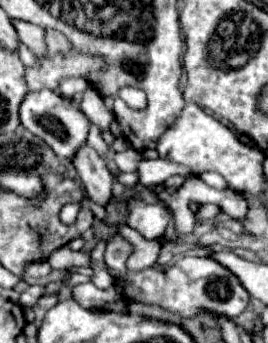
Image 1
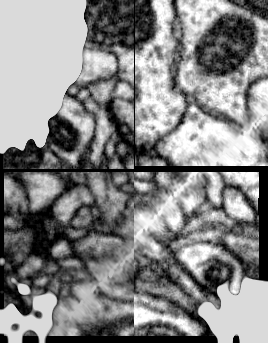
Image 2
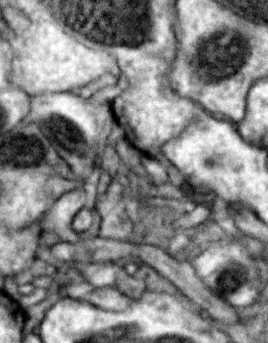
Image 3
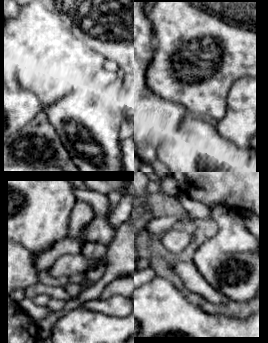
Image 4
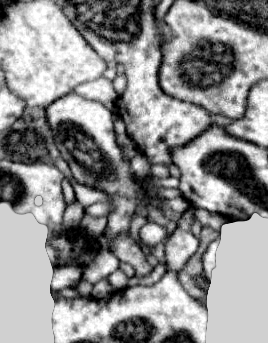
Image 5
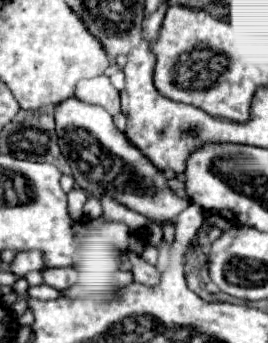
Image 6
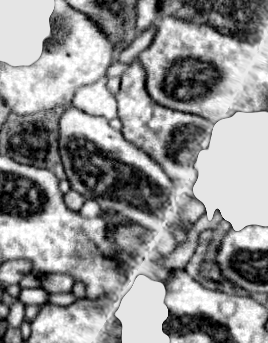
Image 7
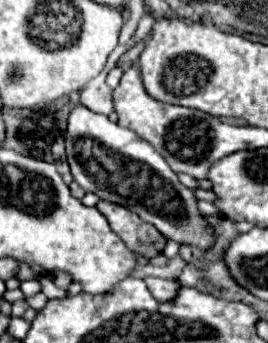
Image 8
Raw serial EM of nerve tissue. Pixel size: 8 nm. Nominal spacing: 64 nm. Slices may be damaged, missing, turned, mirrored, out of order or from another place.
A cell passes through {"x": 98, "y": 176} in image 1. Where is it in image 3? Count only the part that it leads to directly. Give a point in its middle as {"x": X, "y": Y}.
{"x": 115, "y": 225}

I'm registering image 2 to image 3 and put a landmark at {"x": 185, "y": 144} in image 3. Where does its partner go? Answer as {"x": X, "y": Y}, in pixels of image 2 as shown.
{"x": 182, "y": 141}

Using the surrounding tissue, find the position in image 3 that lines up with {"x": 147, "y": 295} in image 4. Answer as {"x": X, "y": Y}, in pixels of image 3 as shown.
{"x": 151, "y": 300}

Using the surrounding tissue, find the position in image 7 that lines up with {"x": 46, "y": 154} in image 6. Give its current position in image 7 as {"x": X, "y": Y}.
{"x": 43, "y": 160}

